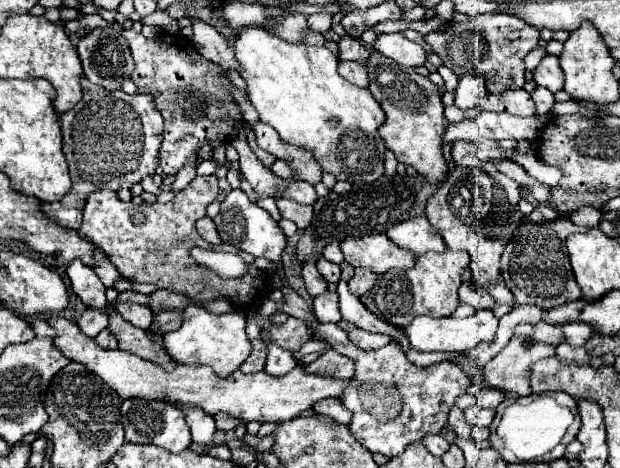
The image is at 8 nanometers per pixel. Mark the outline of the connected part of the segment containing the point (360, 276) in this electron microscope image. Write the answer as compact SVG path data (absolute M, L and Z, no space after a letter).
M357 268L355 276L349 280L349 290L355 296L363 296L365 292L369 292L375 286L375 280L377 280L377 276L373 272L369 272L365 268Z

